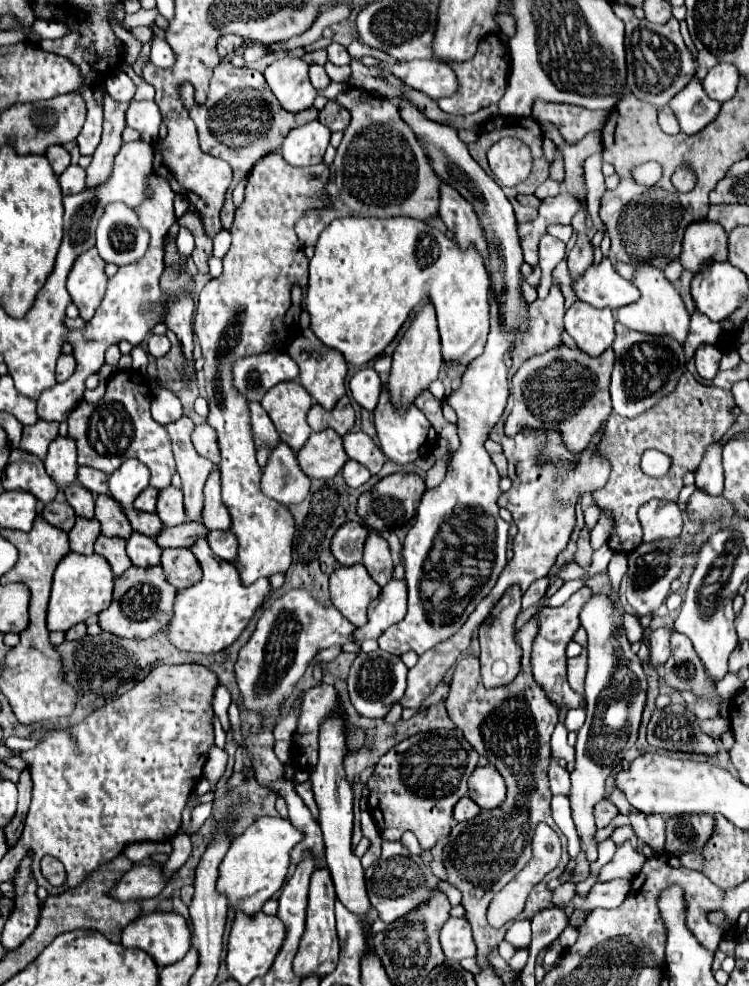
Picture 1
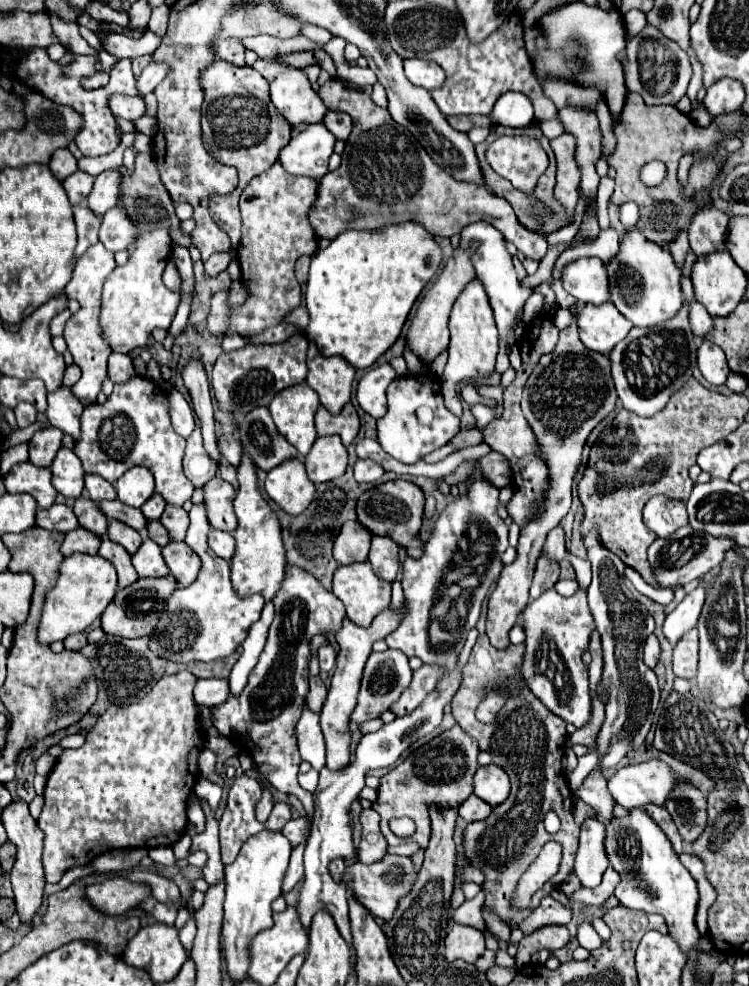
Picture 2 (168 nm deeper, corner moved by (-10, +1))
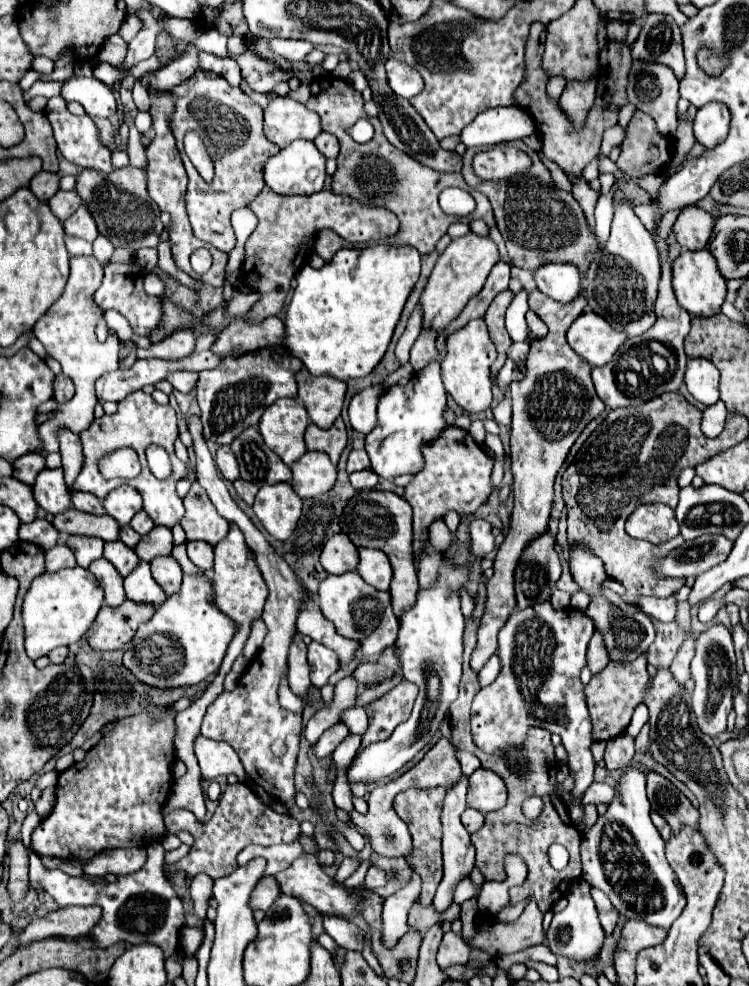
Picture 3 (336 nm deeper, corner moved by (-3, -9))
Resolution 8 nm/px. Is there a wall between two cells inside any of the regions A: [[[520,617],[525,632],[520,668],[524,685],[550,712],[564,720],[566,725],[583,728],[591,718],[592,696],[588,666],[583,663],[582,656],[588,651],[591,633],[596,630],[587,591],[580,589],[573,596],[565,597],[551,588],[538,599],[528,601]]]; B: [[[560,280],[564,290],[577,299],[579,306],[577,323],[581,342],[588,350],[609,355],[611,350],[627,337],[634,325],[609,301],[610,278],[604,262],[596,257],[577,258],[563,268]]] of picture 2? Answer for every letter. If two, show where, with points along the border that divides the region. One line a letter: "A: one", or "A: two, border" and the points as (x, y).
A: one
B: two, border (608, 301), (602, 301), (598, 304), (584, 303), (579, 307)

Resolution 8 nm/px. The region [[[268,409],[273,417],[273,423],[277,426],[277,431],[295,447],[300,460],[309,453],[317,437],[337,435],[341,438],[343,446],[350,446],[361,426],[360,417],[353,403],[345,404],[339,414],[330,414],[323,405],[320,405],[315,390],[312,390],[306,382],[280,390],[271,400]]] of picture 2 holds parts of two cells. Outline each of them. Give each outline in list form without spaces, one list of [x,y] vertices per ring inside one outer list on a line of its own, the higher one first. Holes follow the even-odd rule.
[[[306,382],[280,390],[269,404],[269,411],[277,431],[295,447],[303,460],[317,439],[314,416],[320,401]]]
[[[353,403],[343,406],[339,414],[330,414],[323,405],[314,416],[315,429],[318,437],[337,435],[343,446],[350,446],[360,430],[360,417],[355,411]]]

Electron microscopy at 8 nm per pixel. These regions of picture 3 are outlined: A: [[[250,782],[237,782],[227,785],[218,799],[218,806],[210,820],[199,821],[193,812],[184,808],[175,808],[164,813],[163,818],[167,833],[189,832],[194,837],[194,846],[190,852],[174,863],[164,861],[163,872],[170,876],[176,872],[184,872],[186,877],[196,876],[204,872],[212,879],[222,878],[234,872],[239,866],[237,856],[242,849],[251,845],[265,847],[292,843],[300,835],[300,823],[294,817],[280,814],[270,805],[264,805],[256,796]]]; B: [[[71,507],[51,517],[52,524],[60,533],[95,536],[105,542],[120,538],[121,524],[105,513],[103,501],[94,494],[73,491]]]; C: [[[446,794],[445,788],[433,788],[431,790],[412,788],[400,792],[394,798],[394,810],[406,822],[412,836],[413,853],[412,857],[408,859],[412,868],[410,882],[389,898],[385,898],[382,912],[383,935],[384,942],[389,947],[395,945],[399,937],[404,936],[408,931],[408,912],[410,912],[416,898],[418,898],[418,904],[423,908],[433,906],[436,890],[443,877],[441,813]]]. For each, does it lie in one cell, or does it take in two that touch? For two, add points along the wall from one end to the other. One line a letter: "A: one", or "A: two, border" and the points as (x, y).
A: one
B: two, border (71, 507), (73, 506), (89, 513), (104, 513)
C: two, border (412, 869), (421, 880), (418, 897)

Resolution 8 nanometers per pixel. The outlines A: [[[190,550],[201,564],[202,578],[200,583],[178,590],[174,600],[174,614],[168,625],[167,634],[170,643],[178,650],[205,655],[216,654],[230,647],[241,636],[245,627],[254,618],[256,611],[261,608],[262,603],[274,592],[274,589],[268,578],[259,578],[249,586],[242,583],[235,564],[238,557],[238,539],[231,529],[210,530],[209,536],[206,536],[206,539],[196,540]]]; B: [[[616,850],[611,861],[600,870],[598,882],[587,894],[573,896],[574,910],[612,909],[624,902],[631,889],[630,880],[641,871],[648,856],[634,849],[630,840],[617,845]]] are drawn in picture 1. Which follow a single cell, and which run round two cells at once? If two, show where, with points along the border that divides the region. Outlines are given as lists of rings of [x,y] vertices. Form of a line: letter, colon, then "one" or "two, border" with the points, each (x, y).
A: two, border (206, 539), (209, 548), (218, 557), (234, 564)
B: two, border (629, 880), (626, 877), (616, 877), (598, 882)

